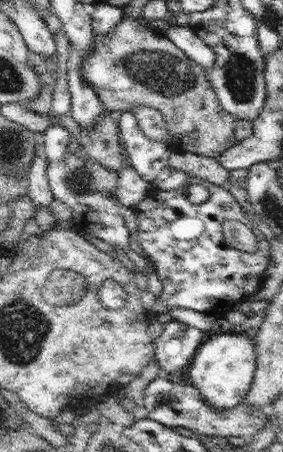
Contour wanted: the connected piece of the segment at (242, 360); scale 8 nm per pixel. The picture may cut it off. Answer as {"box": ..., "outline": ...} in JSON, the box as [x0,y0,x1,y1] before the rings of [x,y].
{"box":[186,332,256,411],"outline":[[[216,332],[205,336],[203,344],[186,369],[186,377],[204,397],[208,405],[218,411],[232,409],[241,404],[253,383],[256,366],[256,342],[241,332],[222,334]]]}

